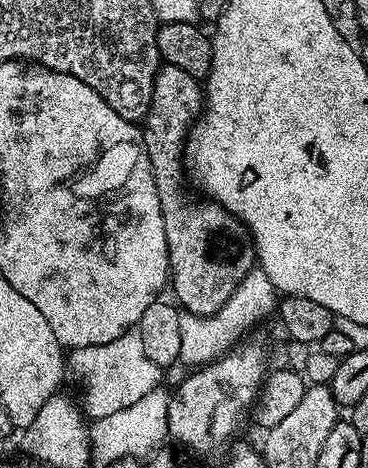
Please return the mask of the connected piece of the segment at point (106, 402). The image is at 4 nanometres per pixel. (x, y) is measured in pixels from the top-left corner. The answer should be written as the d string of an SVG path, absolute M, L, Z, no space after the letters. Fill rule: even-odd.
M135 330L119 334L112 342L103 342L97 346L75 348L68 353L67 364L77 376L85 379L85 400L83 411L86 417L98 420L111 414L119 414L126 406L139 402L143 394L151 394L151 390L162 387L163 369L155 366L147 353L143 351L143 342Z

